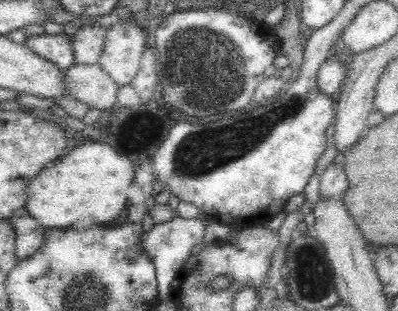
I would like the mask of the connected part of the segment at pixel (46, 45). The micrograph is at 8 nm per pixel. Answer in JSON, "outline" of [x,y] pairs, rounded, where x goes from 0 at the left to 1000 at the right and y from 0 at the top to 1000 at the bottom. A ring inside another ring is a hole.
{"outline":[[[113,103],[93,116],[65,116],[58,145],[156,225],[183,209],[183,151],[171,103],[151,113],[126,113]]]}

